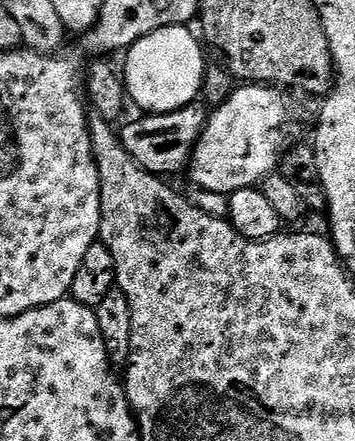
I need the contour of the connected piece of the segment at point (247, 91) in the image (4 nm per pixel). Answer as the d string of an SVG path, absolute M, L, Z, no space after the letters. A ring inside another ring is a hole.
M248 83L236 87L207 117L205 130L191 155L192 185L228 197L237 190L262 185L263 179L280 167L288 147L283 131L291 120L291 104L286 95L275 86Z

